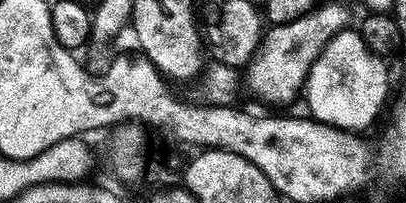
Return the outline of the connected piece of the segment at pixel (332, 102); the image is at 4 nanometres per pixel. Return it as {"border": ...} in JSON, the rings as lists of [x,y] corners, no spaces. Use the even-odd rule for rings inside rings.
{"border":[[[348,27],[341,29],[327,41],[326,47],[319,53],[318,59],[311,65],[308,72],[305,81],[304,100],[306,99],[311,111],[309,111],[309,114],[325,125],[336,126],[348,132],[360,133],[365,131],[364,129],[375,121],[383,107],[385,110],[388,101],[386,95],[390,89],[387,65],[389,64],[385,61],[385,58],[370,51],[359,30],[353,28],[350,30]]]}

